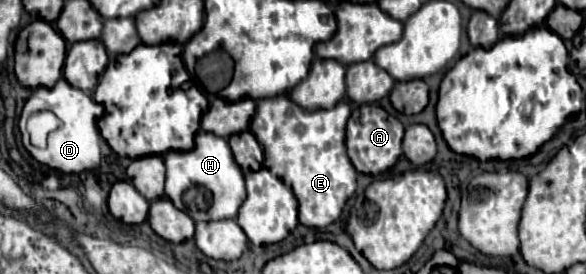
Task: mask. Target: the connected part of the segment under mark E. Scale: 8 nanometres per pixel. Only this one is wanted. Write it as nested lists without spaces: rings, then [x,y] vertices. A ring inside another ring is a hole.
[[[286,95],[258,99],[258,111],[250,123],[250,131],[264,151],[264,167],[292,189],[298,201],[298,221],[306,227],[334,223],[356,191],[356,169],[344,145],[348,117],[350,105],[346,101],[340,101],[328,111],[304,111]]]

